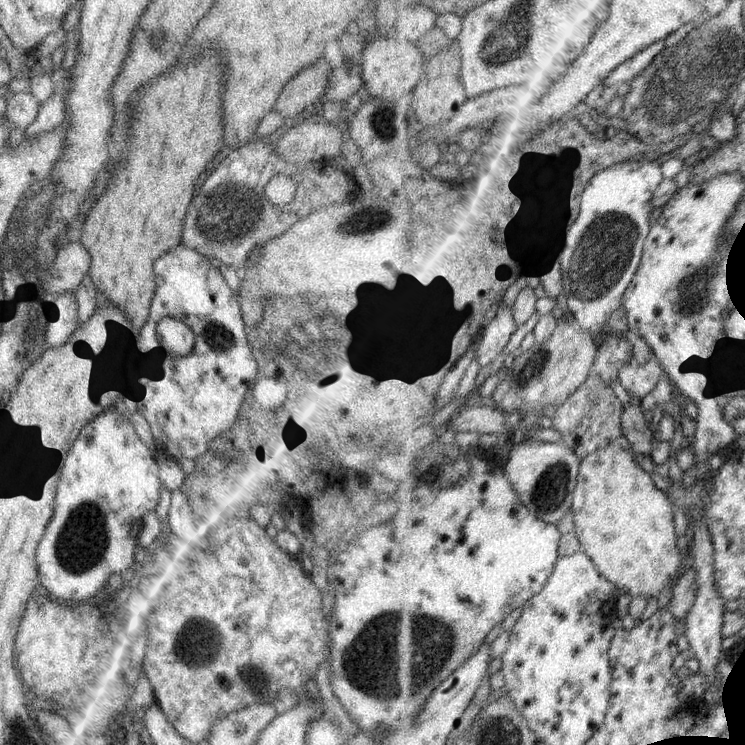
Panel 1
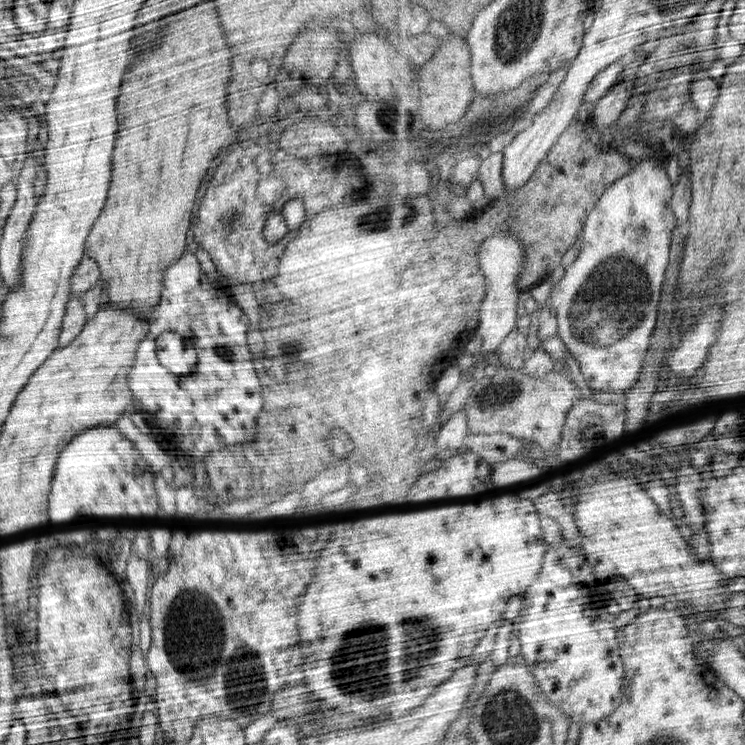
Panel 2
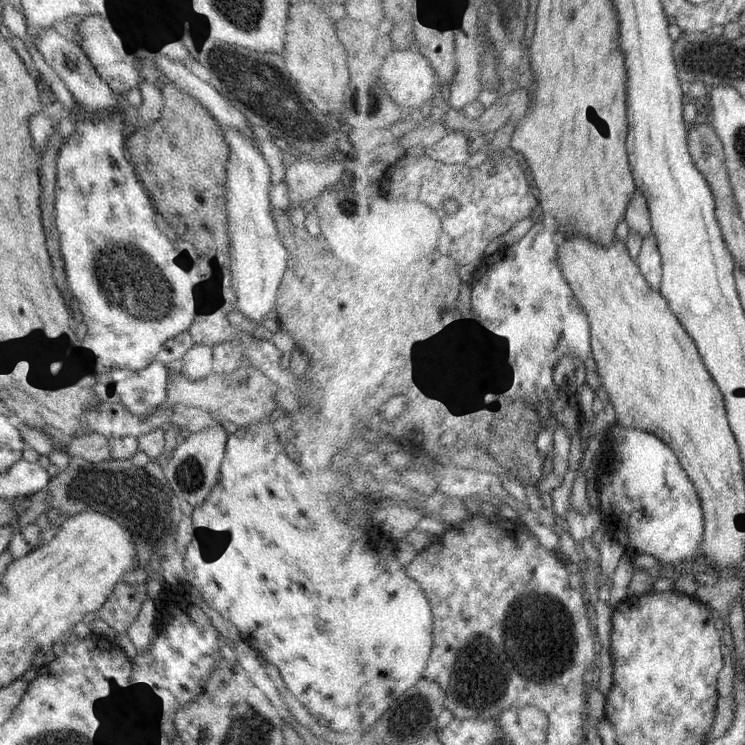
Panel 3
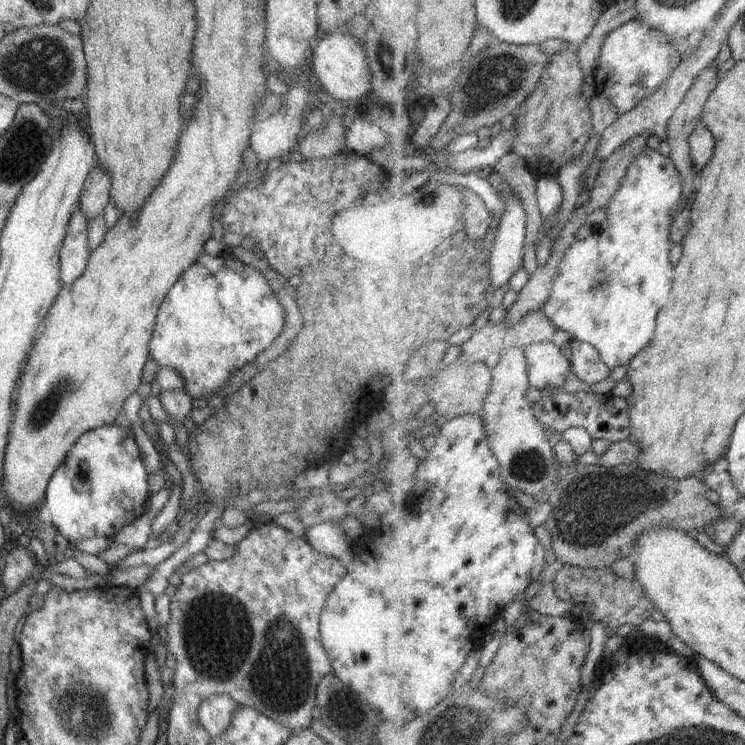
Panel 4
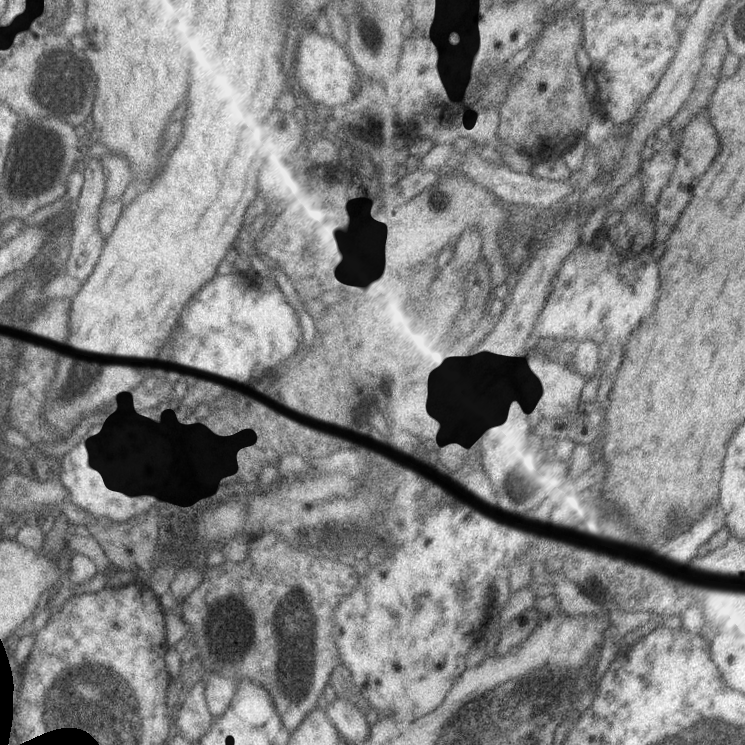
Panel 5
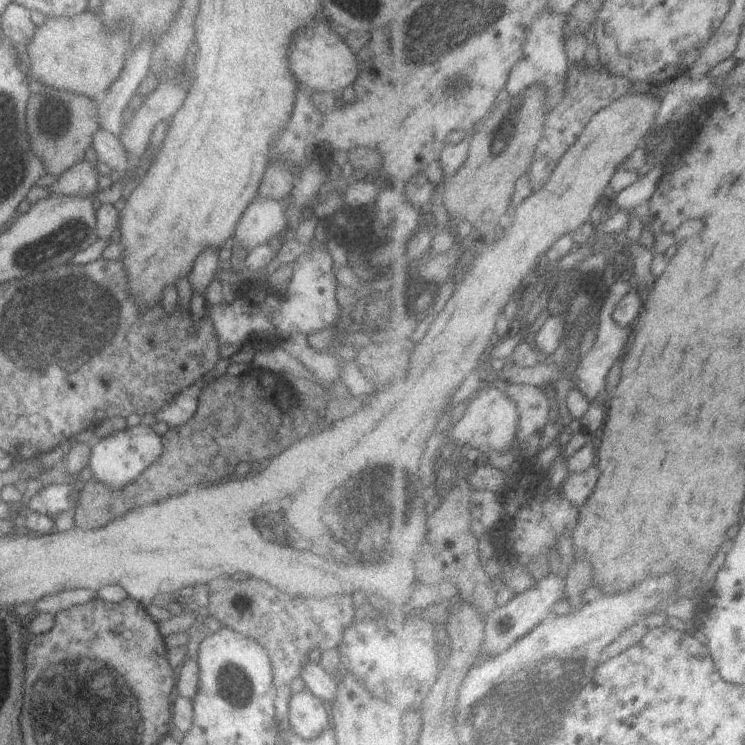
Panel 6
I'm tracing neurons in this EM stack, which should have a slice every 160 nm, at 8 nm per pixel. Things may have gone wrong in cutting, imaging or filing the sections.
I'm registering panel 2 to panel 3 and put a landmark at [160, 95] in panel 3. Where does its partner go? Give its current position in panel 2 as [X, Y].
[582, 125]

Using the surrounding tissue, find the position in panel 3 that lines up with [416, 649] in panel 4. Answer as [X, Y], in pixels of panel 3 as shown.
[332, 662]

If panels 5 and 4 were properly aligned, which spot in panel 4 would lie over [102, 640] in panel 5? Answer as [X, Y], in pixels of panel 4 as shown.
[93, 641]

